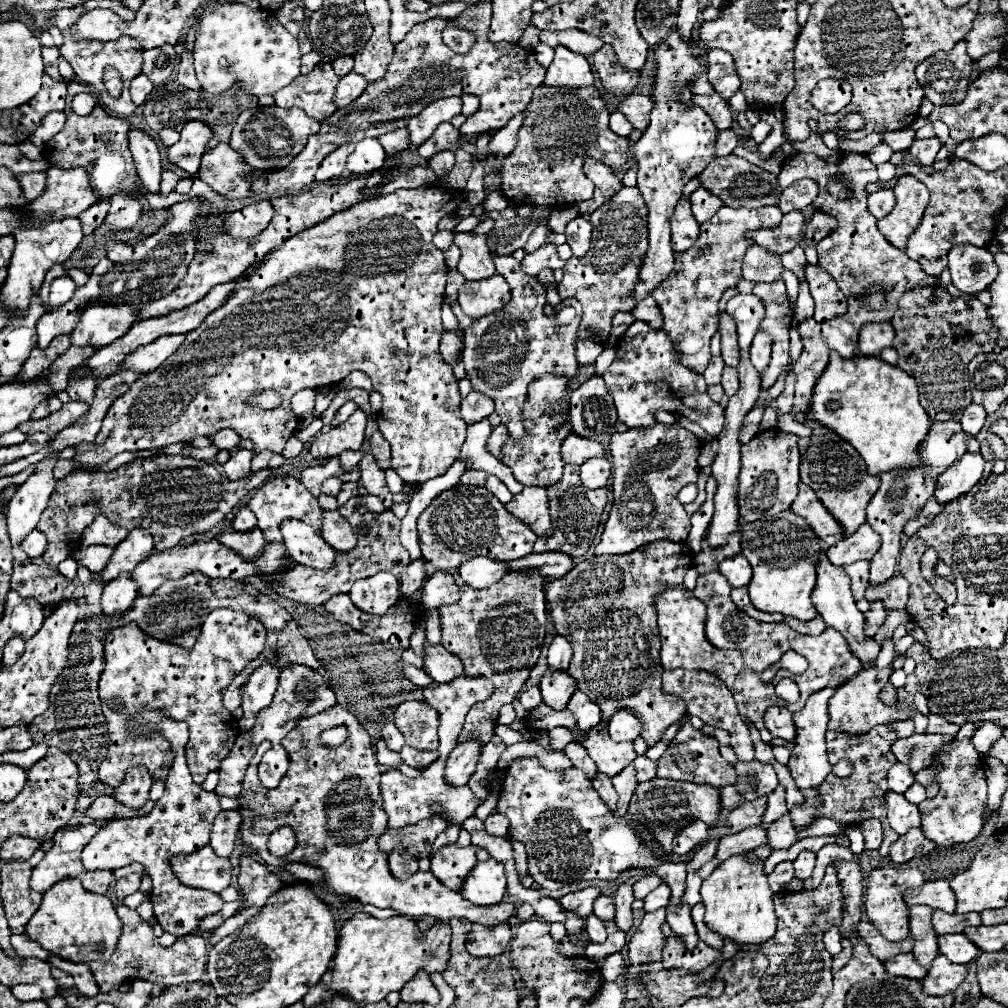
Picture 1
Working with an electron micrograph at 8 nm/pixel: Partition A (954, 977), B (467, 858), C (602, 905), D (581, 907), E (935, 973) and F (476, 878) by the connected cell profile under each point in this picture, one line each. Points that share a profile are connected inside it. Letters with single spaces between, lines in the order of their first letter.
A E
B
C
D
F

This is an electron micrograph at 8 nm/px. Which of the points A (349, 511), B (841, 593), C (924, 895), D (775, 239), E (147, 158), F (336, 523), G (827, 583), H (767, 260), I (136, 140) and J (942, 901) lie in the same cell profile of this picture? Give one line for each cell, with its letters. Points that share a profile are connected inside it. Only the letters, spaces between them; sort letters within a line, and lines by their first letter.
A
B G
C J
D
E I
F
H

